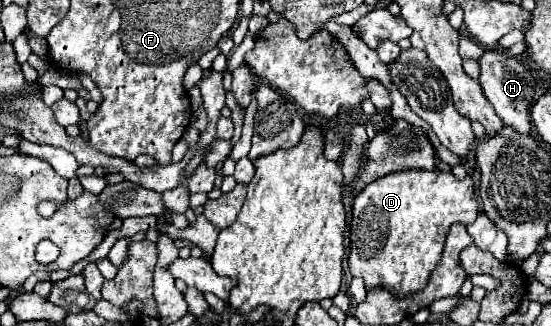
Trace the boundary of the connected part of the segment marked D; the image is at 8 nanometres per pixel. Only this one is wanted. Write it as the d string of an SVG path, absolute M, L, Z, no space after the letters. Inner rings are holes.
M411 169L379 177L377 181L369 183L353 201L349 271L353 277L361 277L367 289L385 287L395 295L399 295L401 291L415 293L427 285L429 273L437 267L449 227L453 223L469 225L475 219L477 219L477 201L475 201L473 181L469 177L457 179L453 173L437 169L433 171Z

